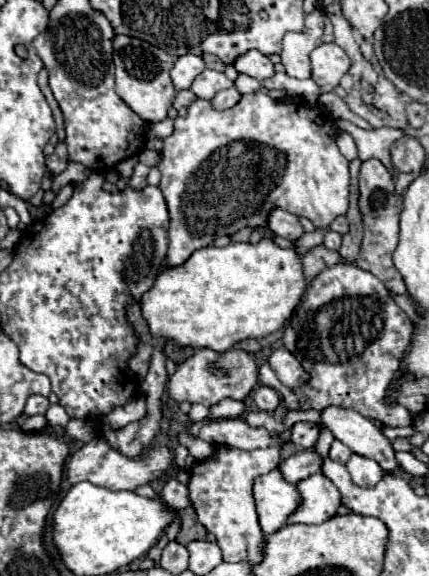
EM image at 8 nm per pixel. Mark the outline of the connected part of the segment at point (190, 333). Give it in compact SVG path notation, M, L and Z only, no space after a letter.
M263 239L257 245L231 243L227 247L203 247L197 249L183 265L165 267L153 287L141 295L141 315L153 339L171 341L175 347L185 349L211 349L215 353L229 351L243 339L261 339L275 333L291 317L295 305L305 291L303 263L293 249L281 249L273 239Z

